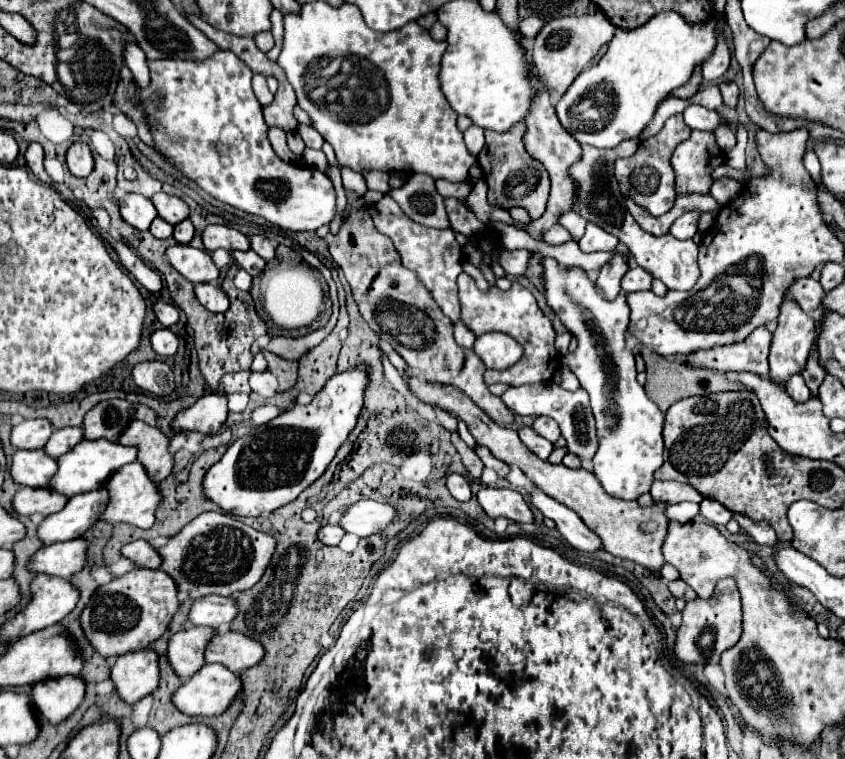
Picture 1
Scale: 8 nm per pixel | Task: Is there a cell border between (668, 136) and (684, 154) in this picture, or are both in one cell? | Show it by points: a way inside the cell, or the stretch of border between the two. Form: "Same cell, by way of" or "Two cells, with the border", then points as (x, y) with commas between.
Two cells, with the border (676, 196), (674, 188), (675, 174), (670, 164), (670, 158), (677, 145), (689, 139), (692, 130)

